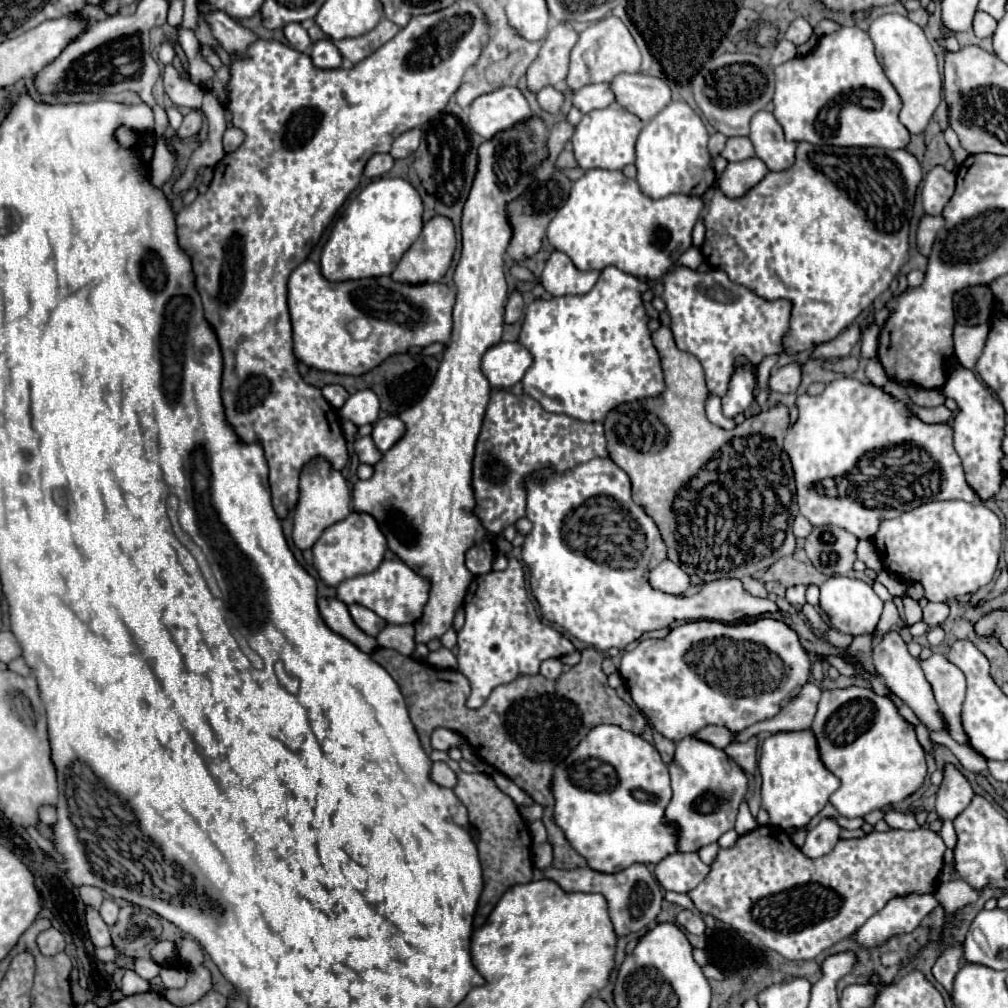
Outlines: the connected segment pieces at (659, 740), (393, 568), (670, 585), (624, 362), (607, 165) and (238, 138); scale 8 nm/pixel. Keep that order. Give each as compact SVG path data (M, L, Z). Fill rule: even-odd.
M653 730L653 738L655 738L655 748L659 750L659 754L661 754L663 762L665 762L665 764L669 764L669 762L673 760L673 754L675 754L675 744L673 744L671 740L663 738L657 730Z
M399 558L385 560L375 572L365 576L355 576L349 580L343 580L337 586L337 598L345 604L361 604L369 610L375 610L379 618L383 618L387 624L413 624L421 618L423 606L429 596L429 582L415 574L405 562Z
M663 560L657 568L651 570L649 582L653 588L665 594L685 594L691 588L689 574L683 572L681 566L673 564L671 560Z
M607 266L597 284L593 286L591 292L583 294L583 296L561 296L561 298L551 298L551 300L535 300L525 314L525 320L521 324L521 338L519 342L533 354L533 366L527 370L527 374L523 376L523 390L525 394L529 394L531 398L535 398L547 412L555 412L555 414L567 414L575 420L583 420L583 422L603 422L603 418L619 404L623 402L635 402L639 398L655 398L655 394L663 392L663 368L659 366L659 354L651 342L651 330L649 330L649 316L645 312L643 306L643 292L649 290L647 280L641 280L637 276L631 276L627 272L621 272L615 266Z
M617 102L603 110L591 110L587 112L581 122L575 126L575 134L571 138L573 142L573 152L581 168L591 170L591 168L603 168L603 170L623 170L627 164L635 162L635 144L637 136L643 128L643 122L623 110Z
M235 126L227 128L225 134L223 134L223 148L225 148L225 152L227 154L235 152L243 144L243 140L245 140L245 134L239 128L235 128Z

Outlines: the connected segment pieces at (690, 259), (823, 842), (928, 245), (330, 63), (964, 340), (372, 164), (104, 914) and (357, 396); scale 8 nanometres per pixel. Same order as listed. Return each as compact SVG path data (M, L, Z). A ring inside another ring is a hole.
M691 246L687 252L683 252L679 256L679 260L675 262L675 266L687 266L687 268L697 268L703 262L701 250L697 246Z
M823 818L809 834L805 840L805 846L801 848L803 854L809 858L819 858L829 854L835 848L835 842L839 842L839 824L833 818Z
M925 214L919 222L919 230L917 230L917 248L923 256L929 256L931 254L931 248L933 248L933 242L935 242L935 236L937 232L943 228L943 216L931 216L931 214Z
M319 40L317 44L313 44L311 60L317 68L323 68L323 70L341 68L341 62L343 62L337 46L331 40Z
M989 324L983 326L953 326L953 344L955 344L955 356L959 358L961 366L967 370L975 370L975 364L985 348L989 334Z
M375 154L369 158L367 166L365 166L365 176L367 178L375 178L375 176L381 176L385 172L389 172L393 168L393 158L391 154Z
M105 898L105 900L103 900L103 904L101 904L101 908L99 908L99 914L101 914L101 918L103 918L109 926L113 926L113 924L117 922L119 906L115 904L115 900L113 900L113 898Z
M359 390L339 408L339 416L355 426L373 424L379 416L379 400L371 390Z

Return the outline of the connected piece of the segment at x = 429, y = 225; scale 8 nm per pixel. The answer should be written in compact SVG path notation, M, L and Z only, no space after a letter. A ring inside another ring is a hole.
M433 216L429 222L425 222L419 242L421 242L419 252L403 254L403 258L399 260L397 268L391 274L393 280L405 282L405 284L423 284L423 282L439 282L445 276L445 272L449 270L453 262L453 254L455 254L453 222L443 216Z

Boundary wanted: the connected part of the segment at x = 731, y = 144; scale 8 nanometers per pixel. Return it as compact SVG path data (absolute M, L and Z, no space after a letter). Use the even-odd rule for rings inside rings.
M731 136L731 138L727 138L727 144L725 144L721 156L727 162L739 162L739 160L753 158L755 148L753 148L753 144L751 144L751 140L747 136Z

